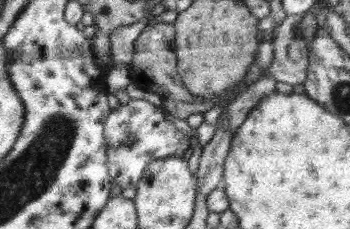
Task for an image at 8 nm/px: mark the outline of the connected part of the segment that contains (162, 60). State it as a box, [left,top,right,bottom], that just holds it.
[129,23,194,103]

